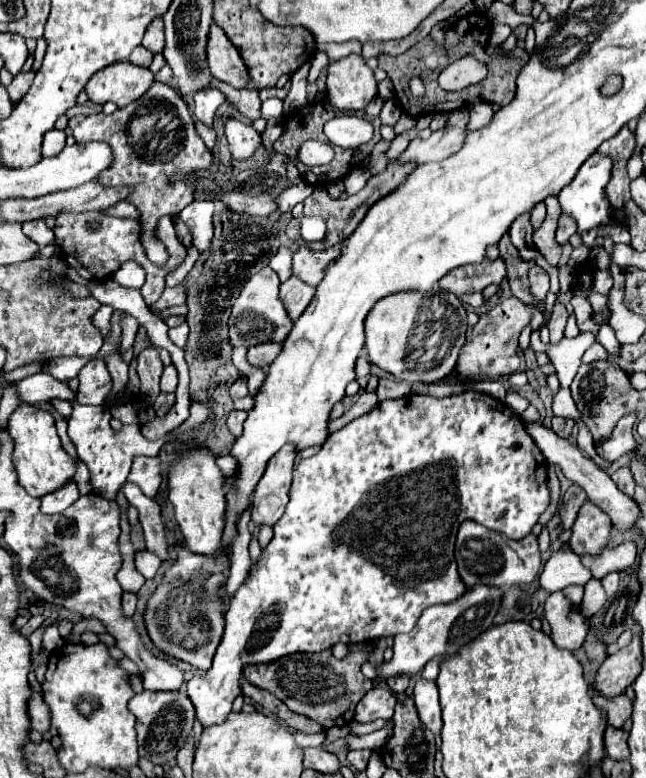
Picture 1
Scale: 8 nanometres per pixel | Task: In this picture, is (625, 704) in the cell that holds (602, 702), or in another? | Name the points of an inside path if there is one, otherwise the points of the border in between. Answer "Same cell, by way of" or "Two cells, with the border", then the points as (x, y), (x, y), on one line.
Same cell, by way of (613, 707)

